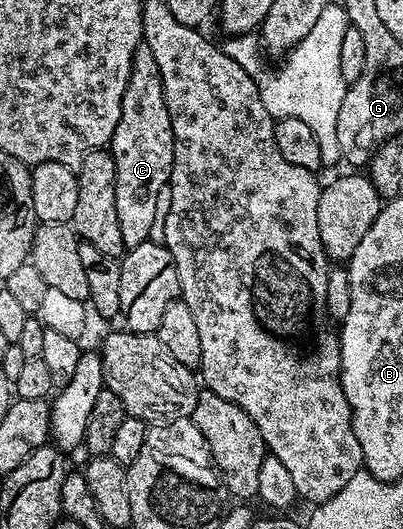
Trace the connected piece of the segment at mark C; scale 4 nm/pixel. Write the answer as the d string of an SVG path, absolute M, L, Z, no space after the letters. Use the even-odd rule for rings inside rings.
M140 43L133 55L129 83L121 99L121 119L109 146L109 152L115 158L117 219L124 250L149 241L149 231L156 218L157 195L171 179L174 150L173 127L163 98L161 70L157 67L157 59L153 59L153 51Z

